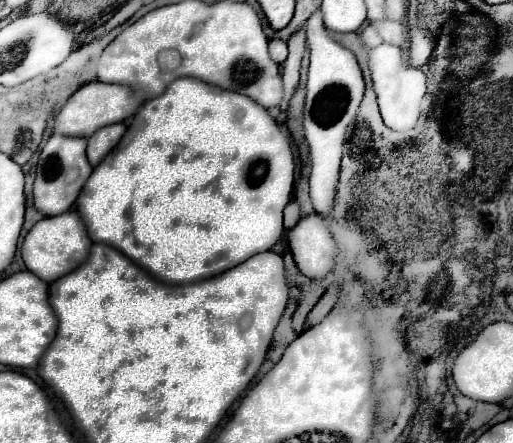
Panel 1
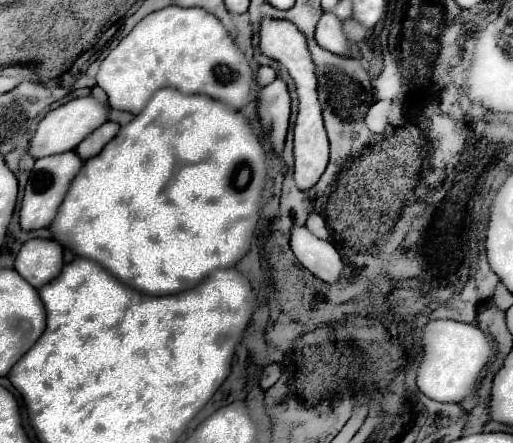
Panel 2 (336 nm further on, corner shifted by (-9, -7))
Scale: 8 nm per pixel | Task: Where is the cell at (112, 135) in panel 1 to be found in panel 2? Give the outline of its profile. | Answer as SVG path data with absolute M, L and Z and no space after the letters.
M108 121L108 123L104 123L102 127L98 127L98 131L94 131L94 135L88 135L88 137L76 147L80 159L86 161L86 159L98 155L98 151L102 151L102 147L104 147L110 139L114 139L114 135L116 135L118 131L120 131L120 125L114 123L114 121Z

